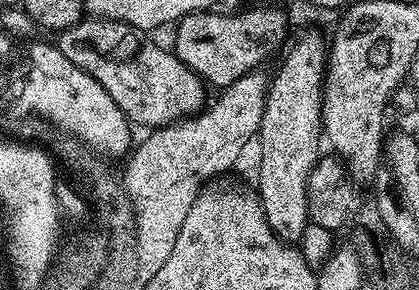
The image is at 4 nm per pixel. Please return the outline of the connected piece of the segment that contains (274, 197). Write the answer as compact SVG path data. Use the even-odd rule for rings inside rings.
M307 31L299 40L296 41L295 45L292 47L291 52L288 53L287 57L284 59L283 64L280 65L279 69L272 76L269 83L269 88L267 90L267 105L265 107L265 113L261 119L261 125L259 126L259 133L257 136L257 144L259 143L259 151L263 156L259 159L259 187L257 186L257 194L261 205L265 209L266 220L269 221L270 228L273 229L276 236L282 239L283 242L288 242L290 244L296 244L300 242L304 235L304 229L310 226L309 218L309 205L311 204L311 197L309 194L309 177L313 173L313 169L317 165L317 161L321 157L321 150L319 151L319 139L324 138L323 134L323 85L325 82L325 76L327 74L327 56L329 54L329 43L325 38L323 40L323 35L319 31Z

